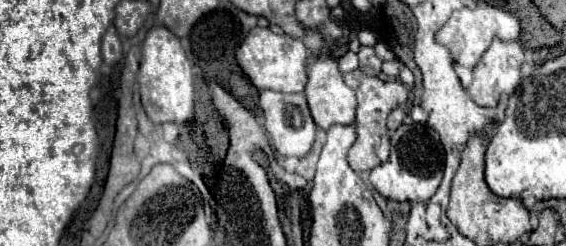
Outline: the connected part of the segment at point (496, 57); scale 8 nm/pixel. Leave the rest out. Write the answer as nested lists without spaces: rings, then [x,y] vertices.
[[[493,40],[493,44],[489,46],[489,50],[481,56],[481,60],[477,62],[475,68],[467,68],[461,66],[455,60],[455,70],[459,76],[461,86],[465,88],[467,96],[473,98],[475,104],[479,106],[489,106],[495,108],[501,94],[513,94],[515,88],[519,86],[519,66],[523,62],[523,48],[519,42],[503,42],[503,40]]]

